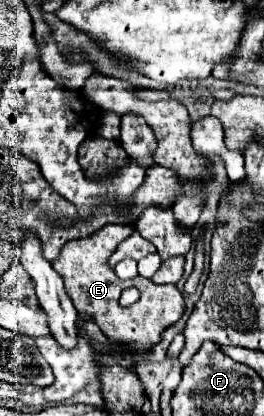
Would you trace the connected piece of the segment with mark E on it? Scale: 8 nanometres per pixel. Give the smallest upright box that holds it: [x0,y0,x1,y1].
[53,224,185,352]

